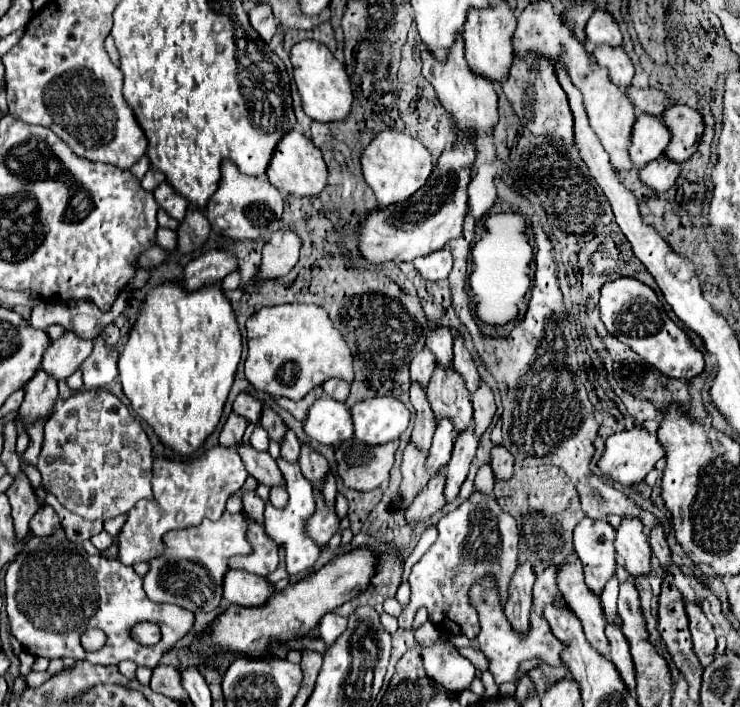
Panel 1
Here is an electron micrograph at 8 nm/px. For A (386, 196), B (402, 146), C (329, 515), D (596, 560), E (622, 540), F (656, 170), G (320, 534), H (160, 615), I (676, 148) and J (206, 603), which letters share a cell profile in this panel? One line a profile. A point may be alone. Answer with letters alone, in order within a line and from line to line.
A B
C G
D
E
F
H
I
J

